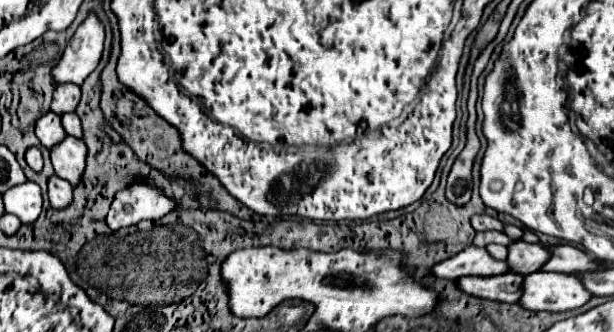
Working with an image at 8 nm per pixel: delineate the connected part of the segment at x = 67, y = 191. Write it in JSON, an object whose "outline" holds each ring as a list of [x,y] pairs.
{"outline":[[[52,175],[48,179],[48,199],[50,199],[50,205],[56,209],[66,207],[72,201],[72,185],[60,179],[58,175]]]}

